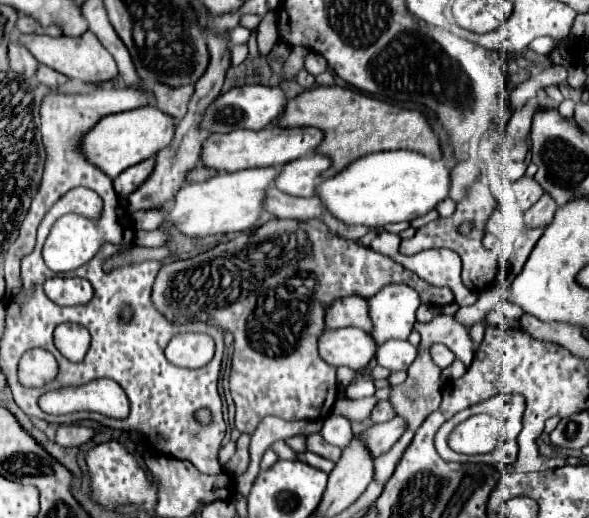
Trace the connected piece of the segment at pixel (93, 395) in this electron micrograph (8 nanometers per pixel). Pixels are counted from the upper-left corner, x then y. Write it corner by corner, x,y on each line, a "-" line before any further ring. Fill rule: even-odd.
109,378
93,380
83,386
61,386
53,392
45,392
39,398
39,406
47,414
91,411
107,414
111,418
125,418
129,414
125,390

